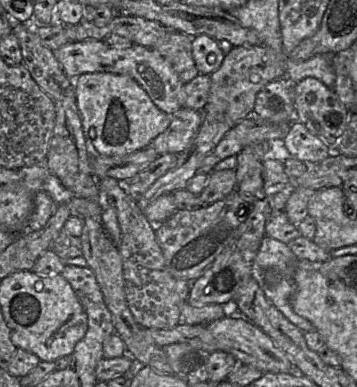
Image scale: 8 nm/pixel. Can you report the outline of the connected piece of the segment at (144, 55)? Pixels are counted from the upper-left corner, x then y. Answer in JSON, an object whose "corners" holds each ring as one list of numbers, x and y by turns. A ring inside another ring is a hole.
{"corners":[[87,39,69,42,55,50,54,55,71,80,75,80,84,73,92,72,126,74,138,82,161,111,173,115,183,107,184,84,172,65,154,48,138,44,113,46,107,44,104,40]]}

